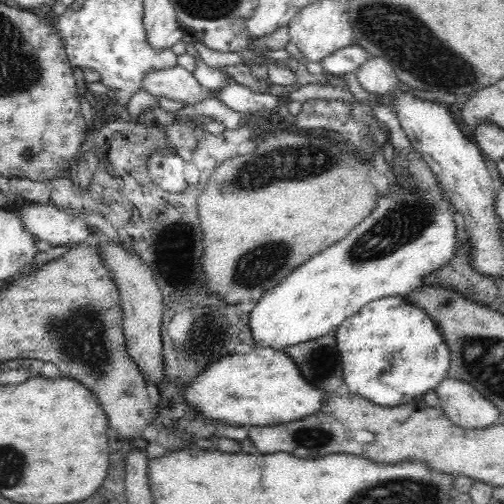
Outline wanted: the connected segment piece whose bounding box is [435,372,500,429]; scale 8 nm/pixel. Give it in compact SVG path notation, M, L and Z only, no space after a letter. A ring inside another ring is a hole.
M445 374L436 388L445 415L463 429L485 429L496 424L500 411L470 384Z

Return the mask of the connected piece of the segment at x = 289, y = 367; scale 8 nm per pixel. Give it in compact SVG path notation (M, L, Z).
M256 346L247 354L228 352L210 364L196 380L189 382L183 390L183 401L194 408L206 420L224 420L230 426L274 426L300 420L321 411L328 393L309 384L301 375L297 364L282 350Z

